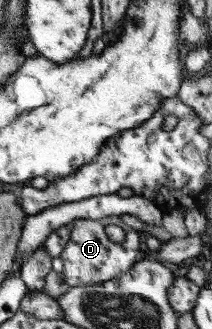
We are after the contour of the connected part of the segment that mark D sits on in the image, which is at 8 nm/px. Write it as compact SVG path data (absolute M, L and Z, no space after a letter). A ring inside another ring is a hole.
M111 215L91 220L90 218L78 218L71 223L70 238L67 246L60 255L64 264L66 282L71 287L85 285L97 285L106 280L113 280L121 273L127 272L141 257L145 250L143 237L137 233L137 229L122 224L120 216ZM107 224L120 225L125 231L123 243L114 243L105 233Z

